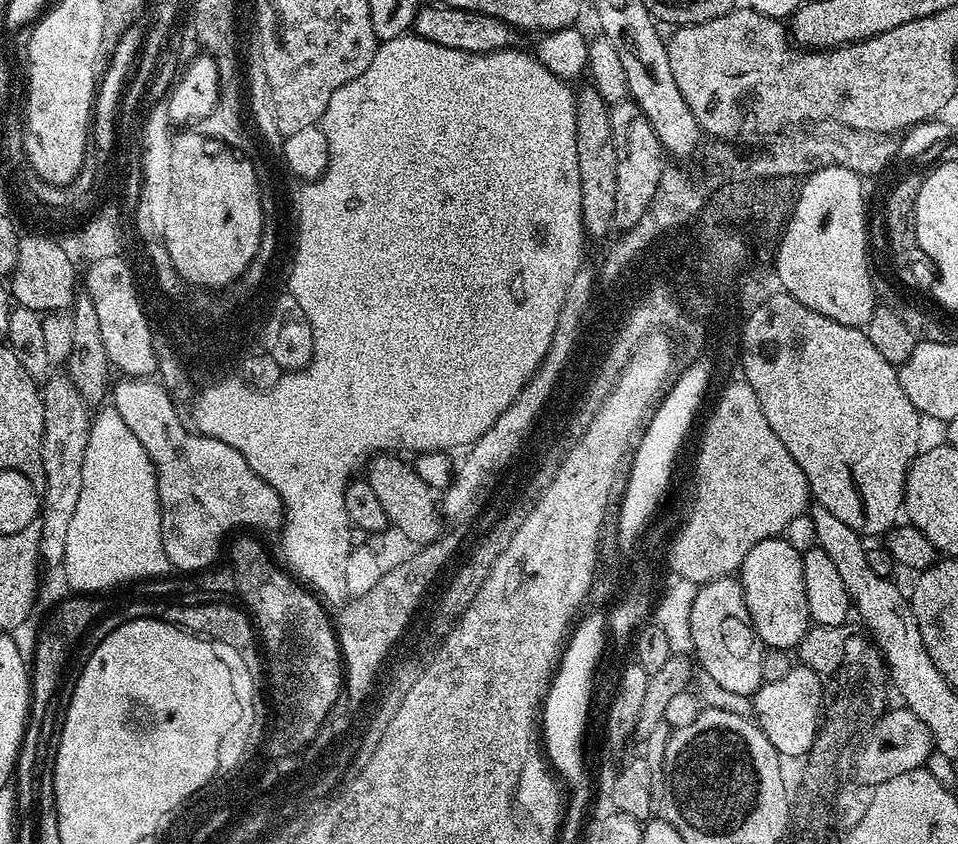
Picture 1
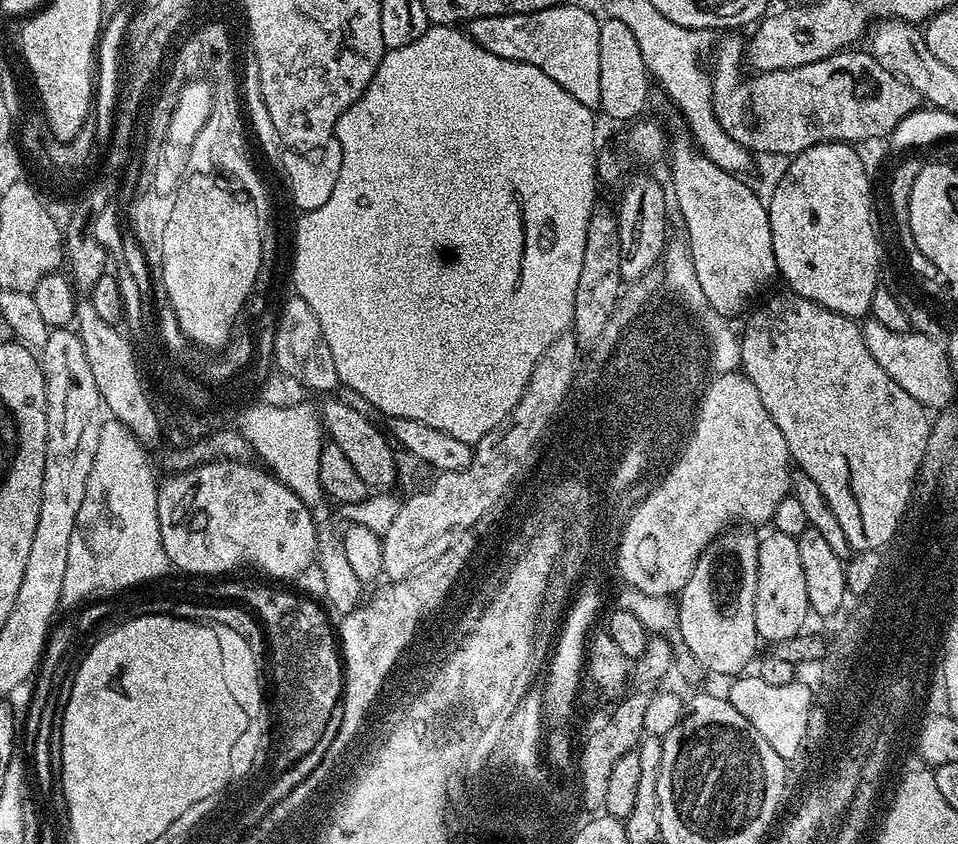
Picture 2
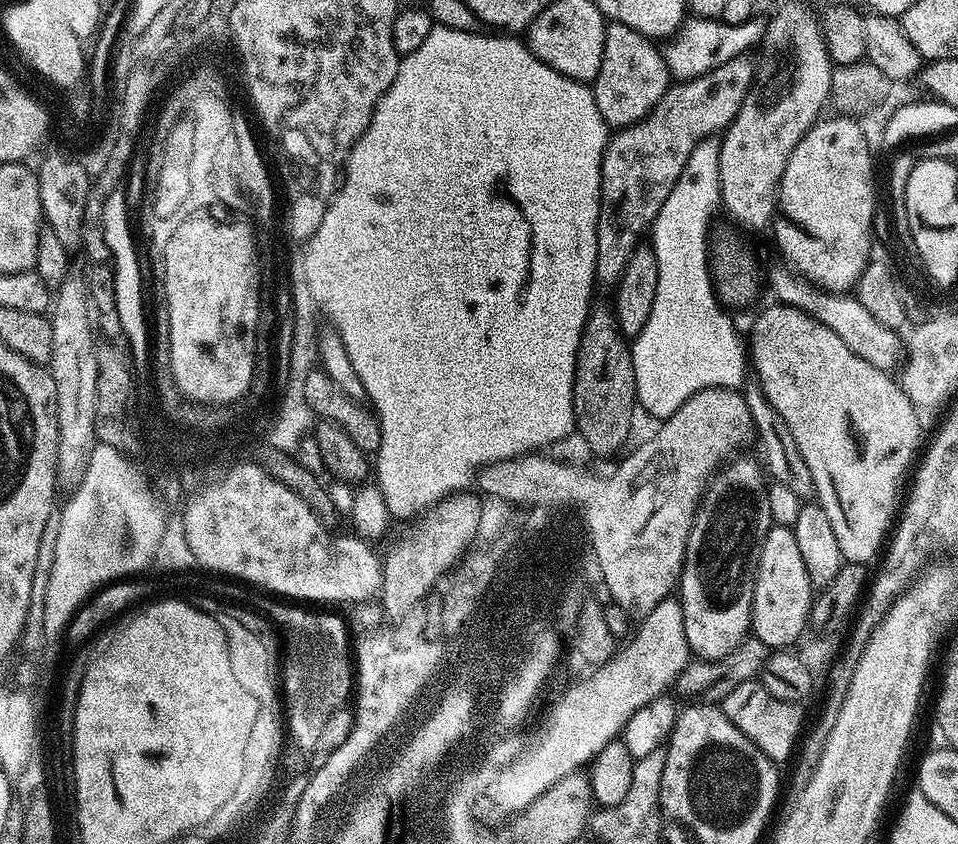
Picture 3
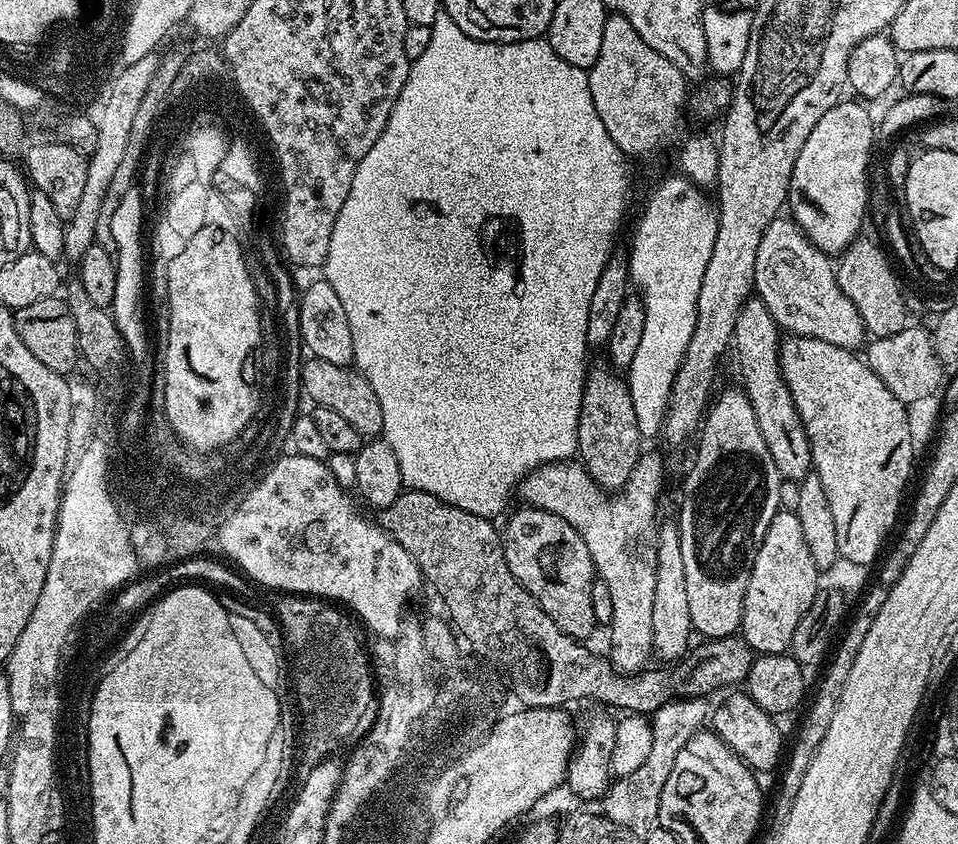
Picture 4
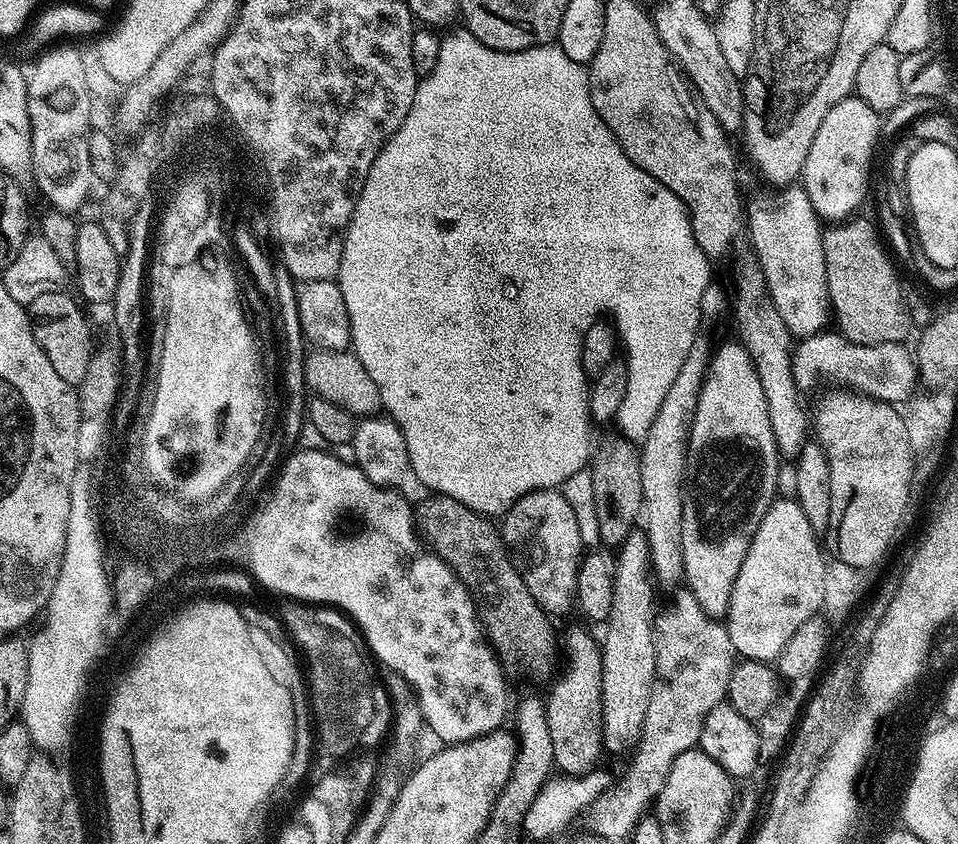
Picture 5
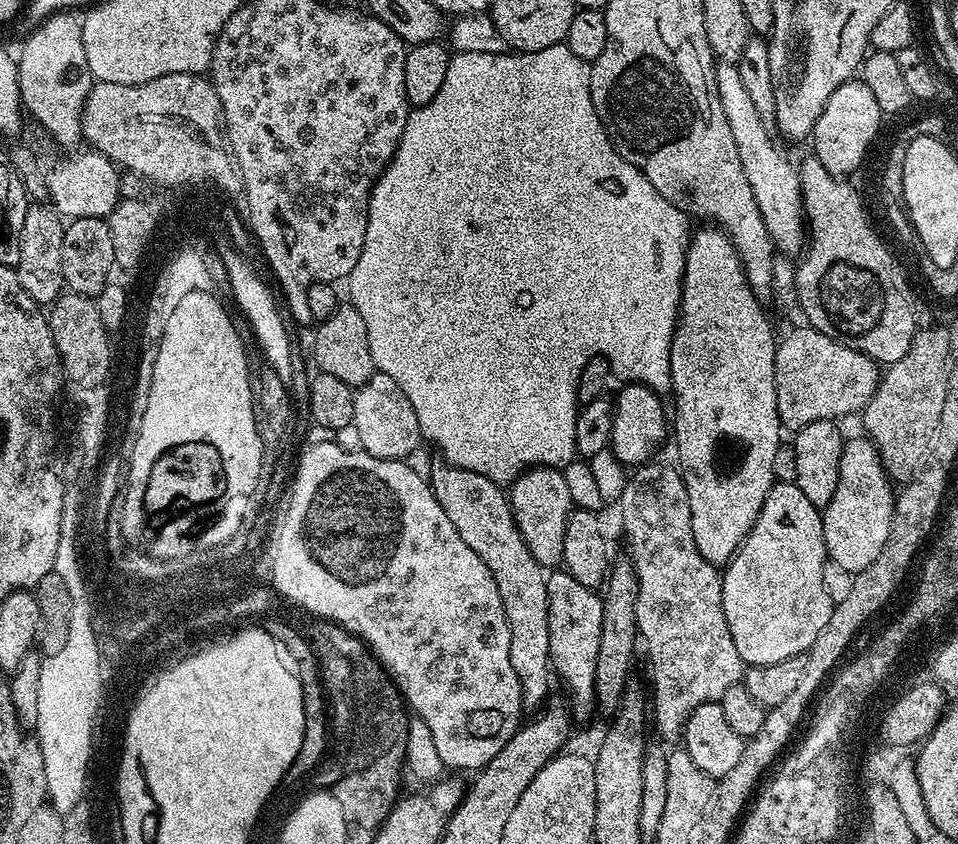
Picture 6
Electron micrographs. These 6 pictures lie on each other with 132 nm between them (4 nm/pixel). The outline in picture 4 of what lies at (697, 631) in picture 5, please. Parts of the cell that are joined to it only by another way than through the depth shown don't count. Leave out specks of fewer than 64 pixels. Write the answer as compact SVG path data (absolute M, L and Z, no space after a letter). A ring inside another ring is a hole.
M672 698L658 711L651 713L654 743L646 762L642 762L642 767L634 770L634 774L626 774L611 781L616 790L638 790L638 804L642 806L642 816L646 810L646 822L654 824L657 821L658 806L662 802L662 786L666 786L666 778L670 778L670 770L674 770L674 762L682 746L686 746L686 742L690 742L690 738L694 738L694 734L705 727L710 716L708 703L704 698Z

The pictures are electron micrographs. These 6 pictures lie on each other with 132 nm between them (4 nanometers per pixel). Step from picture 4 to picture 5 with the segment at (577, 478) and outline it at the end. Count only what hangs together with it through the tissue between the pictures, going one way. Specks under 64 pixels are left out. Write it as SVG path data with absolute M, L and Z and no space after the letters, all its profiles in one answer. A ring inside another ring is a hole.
M633 531L631 536L624 540L623 544L619 547L620 558L614 564L614 577L613 582L613 605L610 608L610 614L606 621L606 629L604 632L604 640L602 636L602 647L600 653L602 654L602 718L604 719L604 752L625 752L631 753L636 747L636 743L640 741L642 734L642 726L646 722L646 710L650 707L650 690L652 689L653 682L656 681L656 645L654 643L654 621L656 618L657 609L652 608L652 584L648 581L648 574L650 575L650 555L648 553L648 538L643 531Z

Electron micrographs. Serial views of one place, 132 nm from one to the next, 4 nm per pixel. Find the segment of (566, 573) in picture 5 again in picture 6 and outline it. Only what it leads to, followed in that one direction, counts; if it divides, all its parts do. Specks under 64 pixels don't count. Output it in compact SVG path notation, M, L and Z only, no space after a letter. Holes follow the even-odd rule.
M536 467L521 472L510 485L510 503L512 517L536 563L541 566L559 565L563 558L563 538L568 516L574 511L561 469Z

